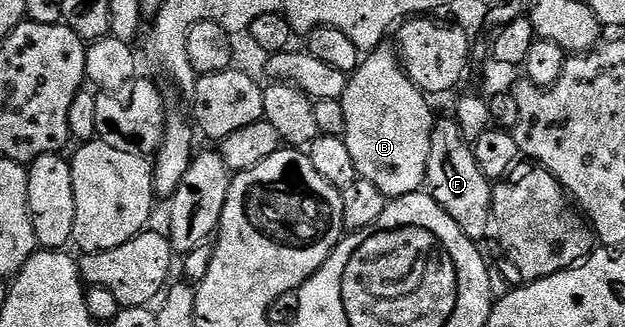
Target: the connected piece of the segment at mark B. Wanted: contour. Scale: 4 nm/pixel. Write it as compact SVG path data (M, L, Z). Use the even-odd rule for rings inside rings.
M387 44L372 50L360 61L359 67L347 79L347 87L342 96L345 122L342 137L353 155L353 164L360 178L369 180L388 200L400 198L406 194L418 194L424 189L427 181L429 164L429 144L431 129L435 126L436 115L431 114L428 95L418 90L411 82L411 77L403 69L399 55Z

